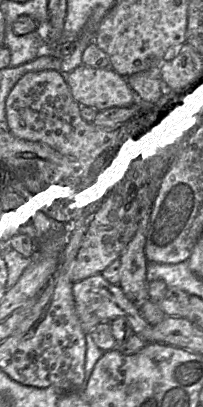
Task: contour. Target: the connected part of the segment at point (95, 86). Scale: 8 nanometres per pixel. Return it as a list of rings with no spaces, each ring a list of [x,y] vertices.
[[[81,64],[66,75],[66,82],[80,106],[94,108],[98,112],[139,105],[127,81],[114,71],[93,69]]]

